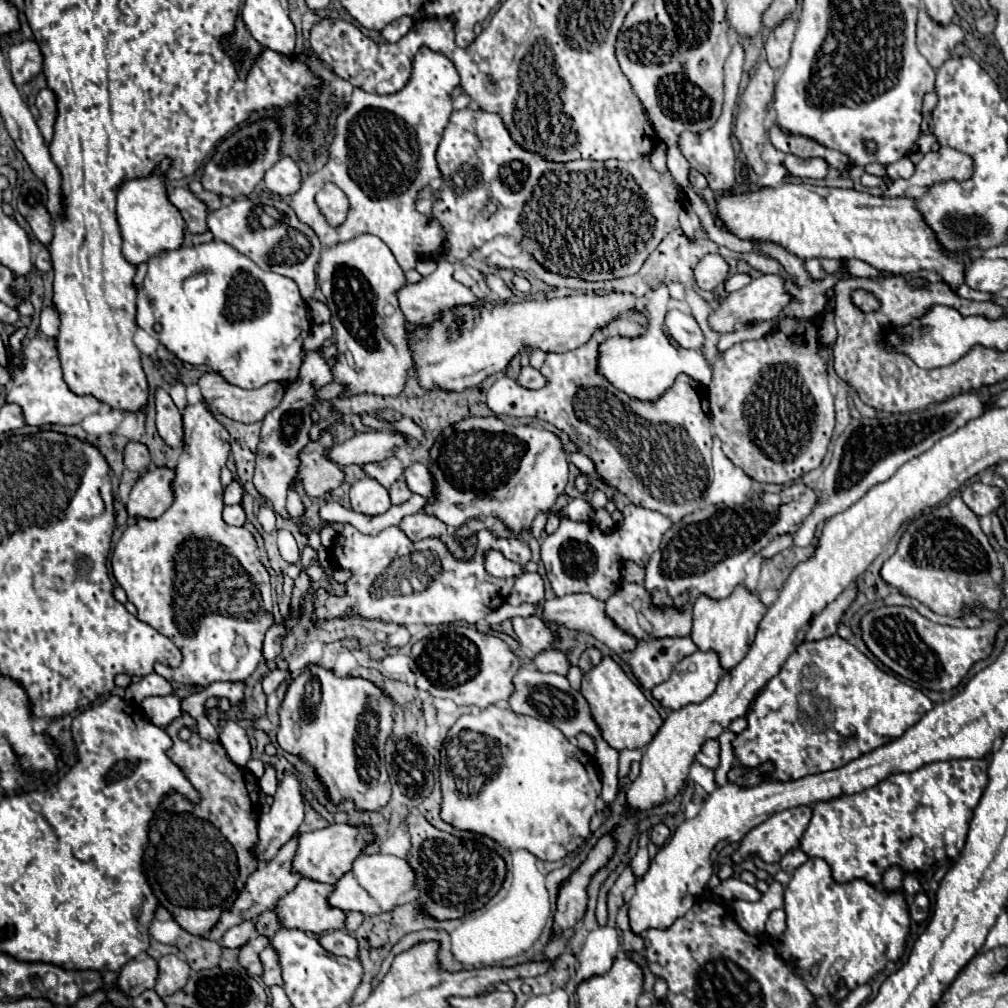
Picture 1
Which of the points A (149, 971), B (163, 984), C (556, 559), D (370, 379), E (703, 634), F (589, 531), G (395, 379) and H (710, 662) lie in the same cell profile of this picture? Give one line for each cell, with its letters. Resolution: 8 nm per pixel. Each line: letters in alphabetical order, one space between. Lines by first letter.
A
B
C F
D G
E
H

